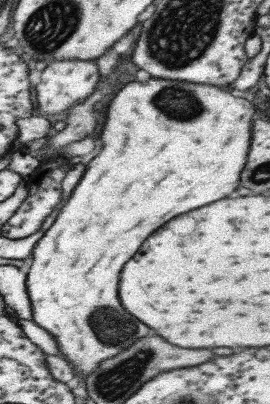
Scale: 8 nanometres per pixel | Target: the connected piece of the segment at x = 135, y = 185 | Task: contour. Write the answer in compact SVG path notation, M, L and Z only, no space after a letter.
M148 78L148 81L143 83L136 80L128 82L118 90L110 103L108 103L104 125L100 129L99 139L102 141L102 149L98 151L98 155L94 159L90 159L88 165L85 165L84 172L70 192L69 197L64 201L64 205L60 207L53 223L34 244L25 268L25 286L32 310L31 320L38 327L42 327L42 329L54 336L59 352L72 365L74 375L79 379L84 379L85 375L95 370L95 367L104 359L114 357L118 352L124 351L130 343L134 343L136 339L148 335L150 329L146 325L138 323L138 319L134 319L132 315L128 315L118 303L118 297L116 297L118 273L120 273L122 265L138 251L140 243L156 227L160 227L162 223L166 223L168 219L172 219L172 217L176 217L180 213L186 213L186 211L192 211L196 207L208 205L208 203L212 203L216 199L224 199L226 195L230 195L234 191L234 187L238 185L238 175L240 175L240 171L242 171L242 167L246 163L246 151L248 151L248 143L250 143L252 113L254 113L254 105L242 97L232 96L229 88L158 78Z

